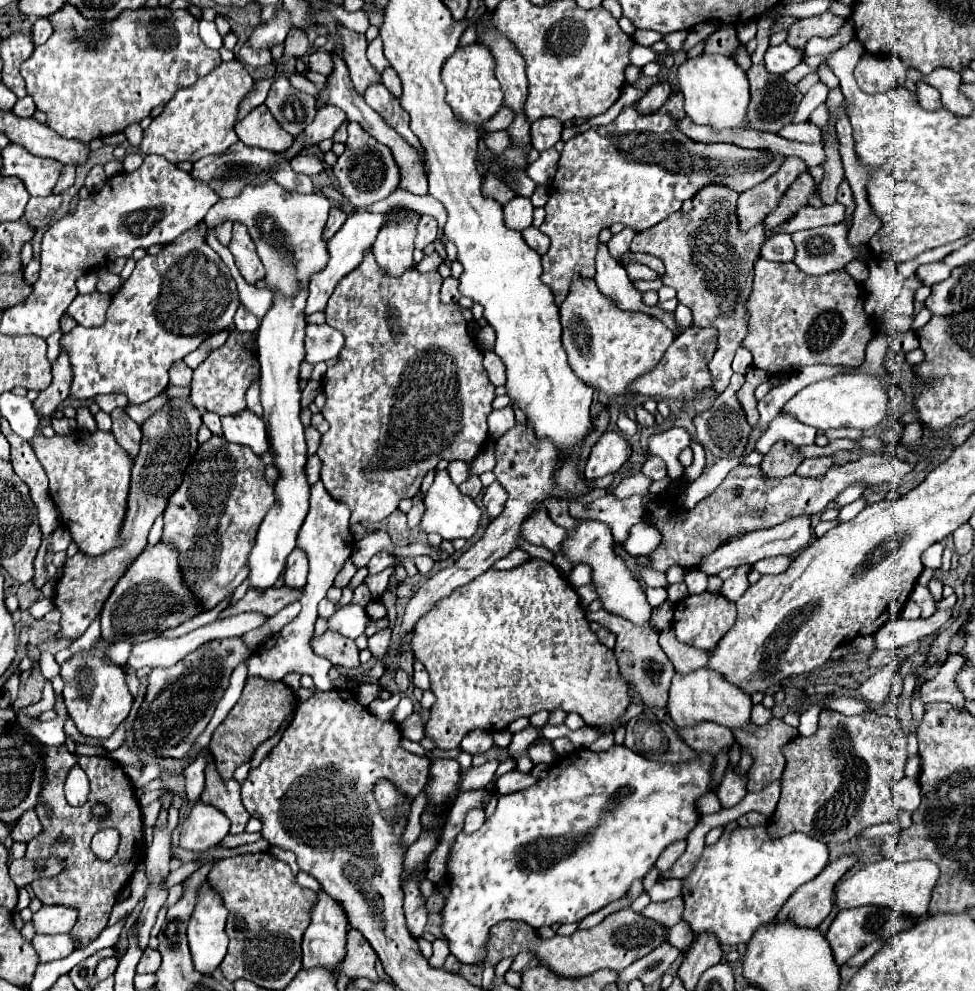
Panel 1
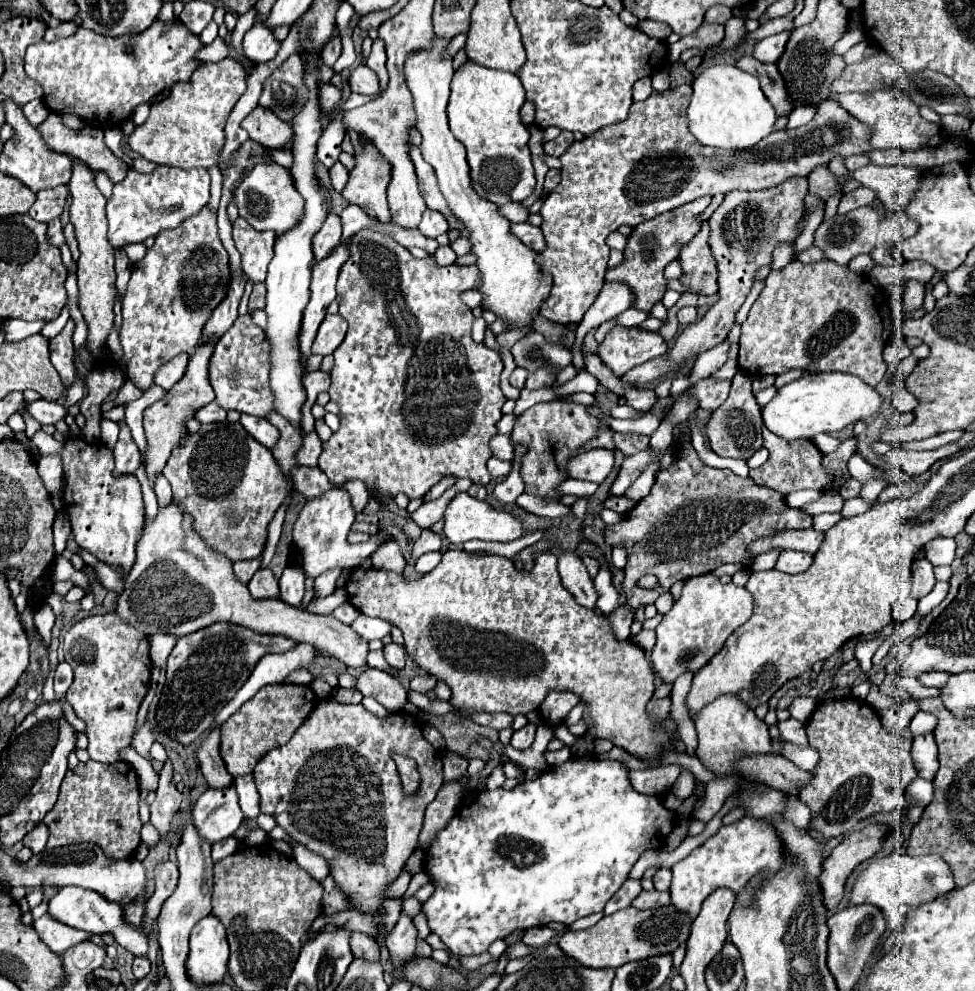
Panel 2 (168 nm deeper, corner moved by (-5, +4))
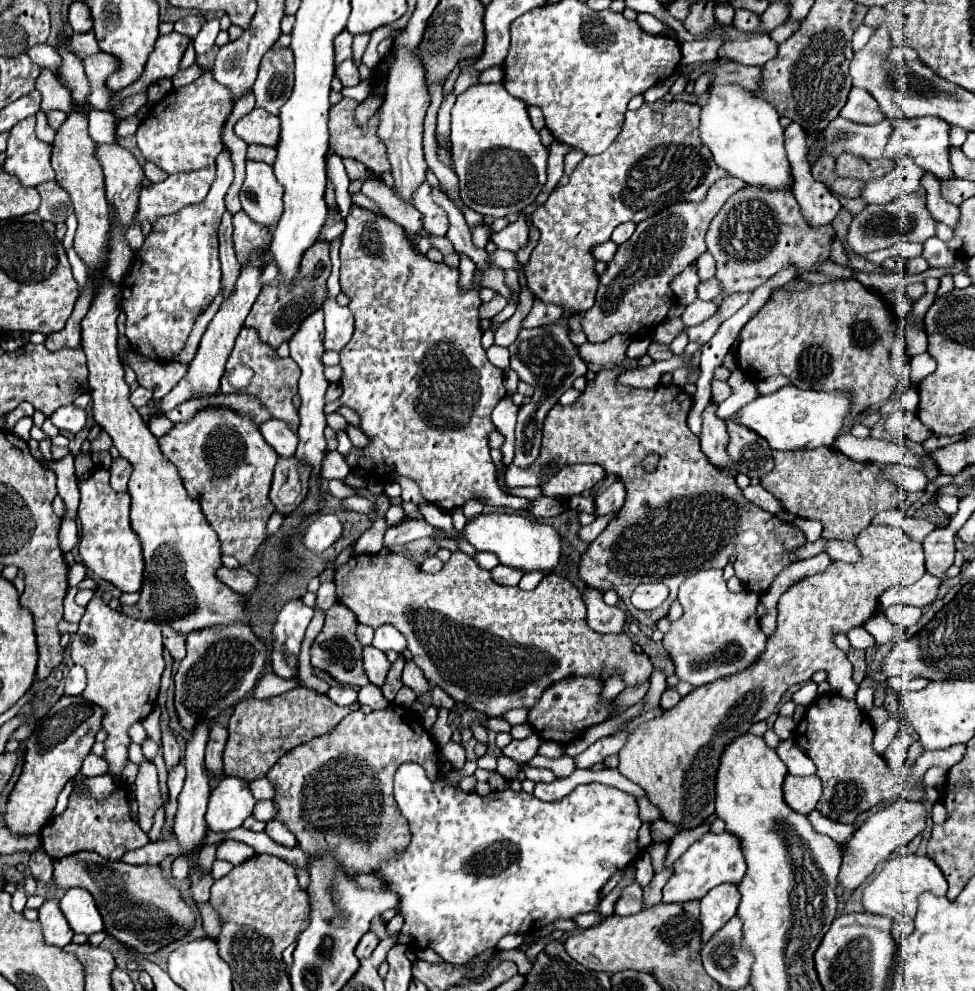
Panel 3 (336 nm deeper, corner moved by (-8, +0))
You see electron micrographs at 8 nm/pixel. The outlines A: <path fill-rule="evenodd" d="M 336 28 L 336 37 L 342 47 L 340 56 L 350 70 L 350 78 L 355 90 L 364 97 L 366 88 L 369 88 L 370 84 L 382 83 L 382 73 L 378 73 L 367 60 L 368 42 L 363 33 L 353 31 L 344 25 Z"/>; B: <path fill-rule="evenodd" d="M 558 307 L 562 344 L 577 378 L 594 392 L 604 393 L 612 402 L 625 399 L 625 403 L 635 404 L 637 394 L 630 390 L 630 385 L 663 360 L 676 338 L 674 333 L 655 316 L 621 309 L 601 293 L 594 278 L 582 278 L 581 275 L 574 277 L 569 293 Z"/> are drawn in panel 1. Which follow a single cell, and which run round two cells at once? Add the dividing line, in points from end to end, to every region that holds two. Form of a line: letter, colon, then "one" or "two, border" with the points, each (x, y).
A: one
B: one

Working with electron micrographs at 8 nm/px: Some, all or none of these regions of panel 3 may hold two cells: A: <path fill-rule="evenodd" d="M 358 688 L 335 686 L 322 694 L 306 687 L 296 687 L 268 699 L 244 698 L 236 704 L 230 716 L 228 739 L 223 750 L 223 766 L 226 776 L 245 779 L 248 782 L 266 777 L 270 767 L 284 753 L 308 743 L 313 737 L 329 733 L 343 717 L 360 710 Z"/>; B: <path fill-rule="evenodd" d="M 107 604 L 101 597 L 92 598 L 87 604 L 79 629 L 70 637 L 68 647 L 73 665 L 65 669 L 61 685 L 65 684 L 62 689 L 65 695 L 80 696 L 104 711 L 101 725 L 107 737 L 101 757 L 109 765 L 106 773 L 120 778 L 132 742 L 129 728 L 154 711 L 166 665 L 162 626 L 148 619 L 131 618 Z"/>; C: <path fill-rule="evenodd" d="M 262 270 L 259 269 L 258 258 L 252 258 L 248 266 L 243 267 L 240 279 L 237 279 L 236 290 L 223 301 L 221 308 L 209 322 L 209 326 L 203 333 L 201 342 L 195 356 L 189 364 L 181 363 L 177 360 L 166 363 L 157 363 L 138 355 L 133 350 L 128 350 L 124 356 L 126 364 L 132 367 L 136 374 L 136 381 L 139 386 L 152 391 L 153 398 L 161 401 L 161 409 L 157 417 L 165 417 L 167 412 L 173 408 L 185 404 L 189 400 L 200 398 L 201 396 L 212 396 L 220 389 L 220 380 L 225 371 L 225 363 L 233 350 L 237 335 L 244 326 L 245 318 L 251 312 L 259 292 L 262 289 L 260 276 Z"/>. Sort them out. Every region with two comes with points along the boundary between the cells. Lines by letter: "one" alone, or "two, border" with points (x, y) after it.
A: two, border (327, 694), (332, 700), (341, 705), (357, 702)
B: two, border (73, 664), (78, 664), (85, 671), (85, 685), (80, 696)
C: two, border (188, 364), (186, 373), (169, 392), (159, 399)

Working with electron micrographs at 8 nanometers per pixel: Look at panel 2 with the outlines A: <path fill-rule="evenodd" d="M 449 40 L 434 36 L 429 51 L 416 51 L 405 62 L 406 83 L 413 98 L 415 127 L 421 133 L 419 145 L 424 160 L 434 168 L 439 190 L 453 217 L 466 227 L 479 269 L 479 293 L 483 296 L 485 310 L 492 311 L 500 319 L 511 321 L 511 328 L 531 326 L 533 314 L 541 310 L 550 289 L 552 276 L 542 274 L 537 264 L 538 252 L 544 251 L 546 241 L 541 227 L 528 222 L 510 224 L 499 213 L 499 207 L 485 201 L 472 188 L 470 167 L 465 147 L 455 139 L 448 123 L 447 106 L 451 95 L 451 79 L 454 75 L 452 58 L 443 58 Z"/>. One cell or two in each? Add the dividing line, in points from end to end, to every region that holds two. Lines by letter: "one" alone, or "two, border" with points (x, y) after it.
A: two, border (511, 224), (509, 231), (522, 243), (537, 252)

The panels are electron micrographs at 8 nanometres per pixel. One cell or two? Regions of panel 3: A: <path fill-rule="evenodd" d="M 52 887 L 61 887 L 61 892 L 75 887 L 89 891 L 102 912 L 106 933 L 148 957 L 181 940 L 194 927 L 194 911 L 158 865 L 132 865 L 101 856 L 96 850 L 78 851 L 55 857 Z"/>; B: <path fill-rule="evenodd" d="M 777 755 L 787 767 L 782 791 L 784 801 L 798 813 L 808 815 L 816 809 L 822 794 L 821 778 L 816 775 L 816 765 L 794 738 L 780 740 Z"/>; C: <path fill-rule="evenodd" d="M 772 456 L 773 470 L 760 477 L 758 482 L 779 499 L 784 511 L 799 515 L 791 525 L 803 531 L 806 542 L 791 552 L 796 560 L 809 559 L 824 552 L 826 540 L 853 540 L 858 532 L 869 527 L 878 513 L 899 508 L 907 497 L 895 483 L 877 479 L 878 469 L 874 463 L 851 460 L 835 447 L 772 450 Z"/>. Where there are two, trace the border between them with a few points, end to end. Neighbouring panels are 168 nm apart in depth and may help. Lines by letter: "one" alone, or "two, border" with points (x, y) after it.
A: one
B: two, border (788, 774), (802, 775), (815, 774)
C: two, border (799, 518), (814, 518), (823, 525), (822, 533), (817, 540), (806, 542)

